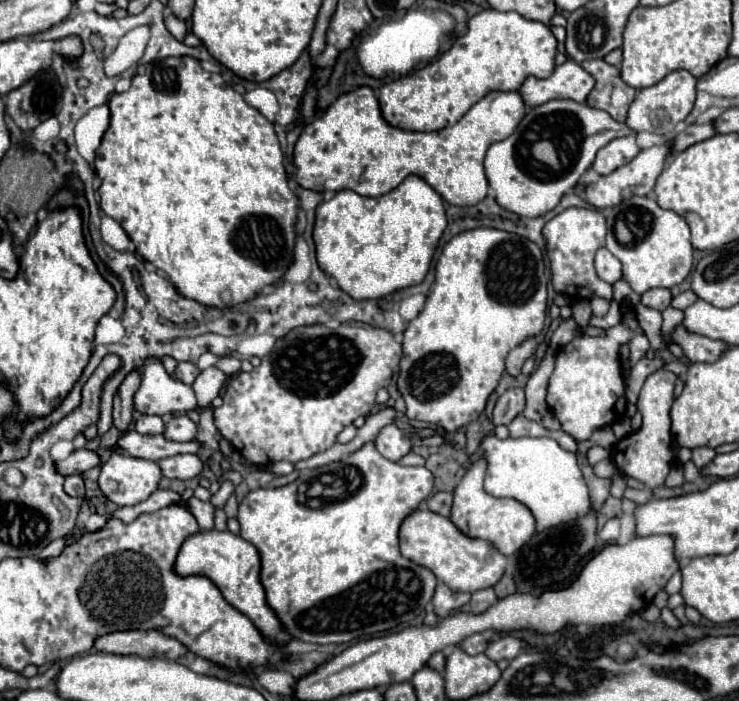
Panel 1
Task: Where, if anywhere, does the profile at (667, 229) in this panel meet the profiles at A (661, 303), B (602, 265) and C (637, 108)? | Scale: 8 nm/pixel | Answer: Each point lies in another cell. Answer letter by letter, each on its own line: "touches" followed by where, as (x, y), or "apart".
A: touches (656, 287)
B: touches (616, 258)
C: apart

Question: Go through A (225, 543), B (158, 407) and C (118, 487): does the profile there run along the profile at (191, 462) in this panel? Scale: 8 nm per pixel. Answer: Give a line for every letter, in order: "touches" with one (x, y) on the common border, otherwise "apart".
A: apart
B: apart
C: touches (160, 469)

